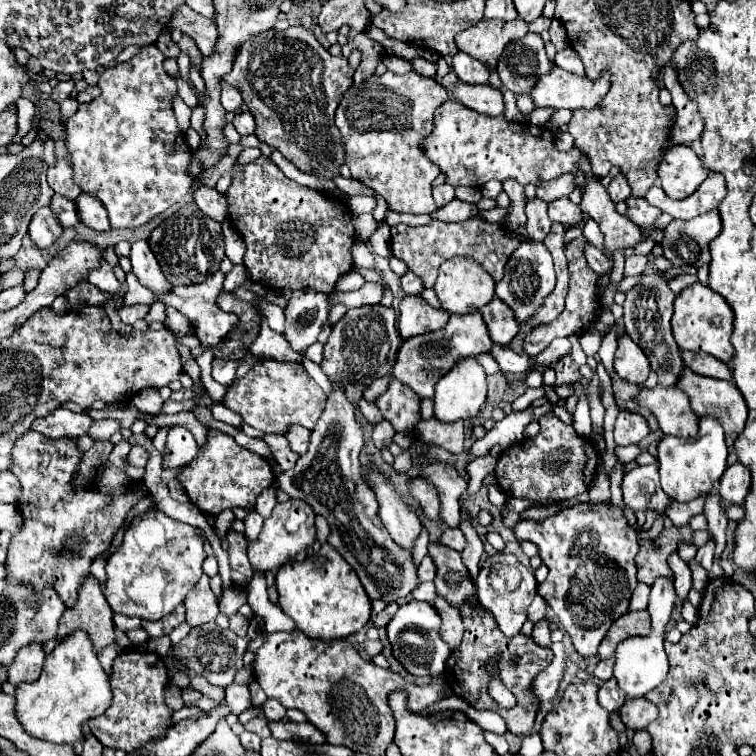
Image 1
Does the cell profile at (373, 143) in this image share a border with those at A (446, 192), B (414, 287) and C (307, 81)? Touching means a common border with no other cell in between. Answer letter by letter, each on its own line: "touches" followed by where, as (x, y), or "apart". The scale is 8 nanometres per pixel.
A: touches (433, 198)
B: apart
C: touches (337, 126)

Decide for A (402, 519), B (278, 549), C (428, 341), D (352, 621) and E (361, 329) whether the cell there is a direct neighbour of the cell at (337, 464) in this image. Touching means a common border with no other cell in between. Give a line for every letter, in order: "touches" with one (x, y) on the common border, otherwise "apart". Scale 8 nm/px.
A: touches (381, 519)
B: touches (305, 502)
C: apart
D: touches (353, 569)
E: touches (344, 392)

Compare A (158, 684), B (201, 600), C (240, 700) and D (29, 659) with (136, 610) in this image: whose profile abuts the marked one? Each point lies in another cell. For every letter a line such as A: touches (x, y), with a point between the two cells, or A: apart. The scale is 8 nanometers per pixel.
A: apart
B: touches (192, 588)
C: apart
D: apart

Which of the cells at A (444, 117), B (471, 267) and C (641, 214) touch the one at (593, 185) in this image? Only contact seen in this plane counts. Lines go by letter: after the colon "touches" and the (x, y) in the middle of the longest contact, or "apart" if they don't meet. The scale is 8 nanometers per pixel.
A: touches (583, 170)
B: apart
C: touches (635, 222)

